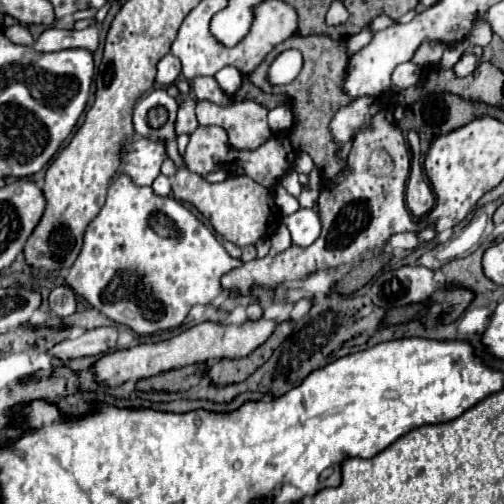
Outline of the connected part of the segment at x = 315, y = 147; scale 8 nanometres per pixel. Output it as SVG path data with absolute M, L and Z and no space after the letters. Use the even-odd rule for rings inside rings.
M309 35L309 37L289 37L285 43L279 43L265 59L263 63L249 75L249 81L253 85L257 85L259 89L263 89L265 93L287 93L291 97L291 107L293 107L293 115L295 115L295 123L291 127L291 145L295 151L305 151L307 155L311 155L315 167L321 171L325 181L333 181L335 177L343 175L343 171L347 169L347 161L339 157L341 145L333 139L331 131L329 131L329 123L333 119L333 115L341 109L347 107L353 97L345 93L345 75L347 75L347 65L349 65L349 57L345 55L343 43L333 41L333 39L325 39L321 35ZM287 49L297 49L303 55L303 69L301 73L289 83L289 85L271 85L267 79L267 71L269 65L273 63L273 59L287 51Z

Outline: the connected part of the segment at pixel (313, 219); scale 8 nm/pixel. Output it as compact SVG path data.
M299 209L297 213L283 217L281 221L291 231L293 245L299 247L309 247L321 233L321 221L313 209Z

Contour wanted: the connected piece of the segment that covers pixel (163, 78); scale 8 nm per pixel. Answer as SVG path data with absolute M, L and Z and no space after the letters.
M167 53L159 63L157 63L157 83L159 85L163 85L163 87L167 87L167 85L171 85L177 77L179 77L179 73L181 73L181 63L179 63L179 59L175 57L175 55L171 55L171 53Z

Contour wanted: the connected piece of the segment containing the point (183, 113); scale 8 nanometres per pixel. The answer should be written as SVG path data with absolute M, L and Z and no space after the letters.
M183 97L179 101L179 111L177 111L177 121L175 121L175 135L191 135L199 123L197 123L197 117L195 117L195 105L197 101L191 99L191 97Z

